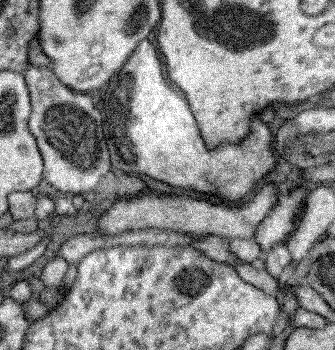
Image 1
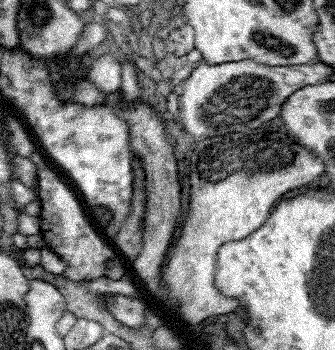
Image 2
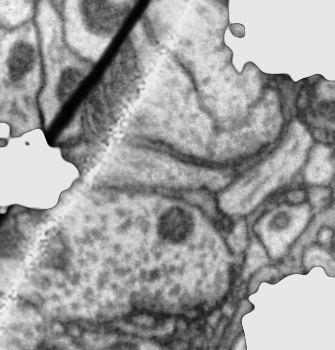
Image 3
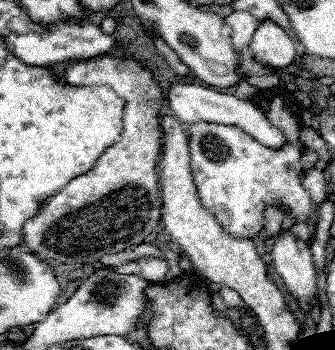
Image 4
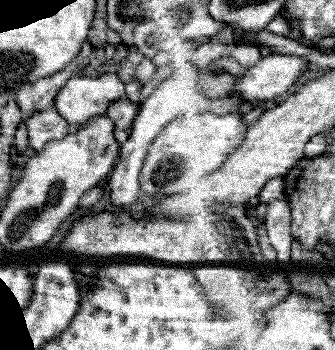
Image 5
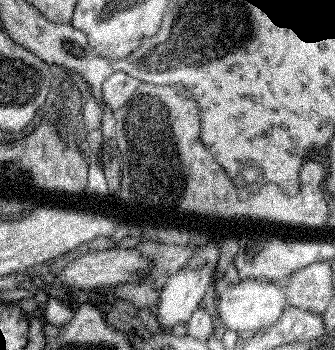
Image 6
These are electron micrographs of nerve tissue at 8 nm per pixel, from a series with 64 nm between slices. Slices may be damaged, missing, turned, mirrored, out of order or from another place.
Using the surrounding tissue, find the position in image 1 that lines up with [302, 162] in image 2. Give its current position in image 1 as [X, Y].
[136, 63]

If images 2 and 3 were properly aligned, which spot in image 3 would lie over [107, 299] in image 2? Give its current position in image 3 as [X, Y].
[273, 240]

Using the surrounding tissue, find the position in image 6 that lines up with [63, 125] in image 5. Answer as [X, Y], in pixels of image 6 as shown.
[288, 286]

